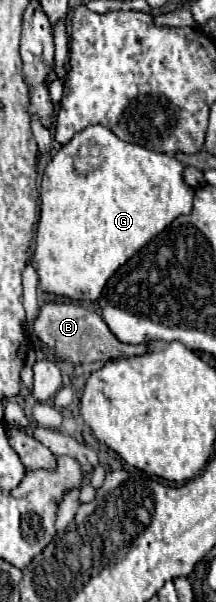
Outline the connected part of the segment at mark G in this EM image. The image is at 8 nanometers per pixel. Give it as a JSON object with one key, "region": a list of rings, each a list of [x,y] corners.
{"region":[[[87,126],[63,144],[47,164],[41,182],[41,214],[35,252],[31,256],[45,294],[95,302],[107,280],[149,240],[177,216],[193,210],[193,188],[183,180],[183,166],[175,156],[159,154],[119,140],[105,126]]]}

